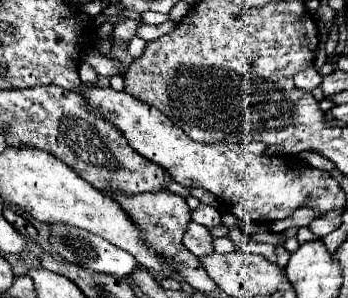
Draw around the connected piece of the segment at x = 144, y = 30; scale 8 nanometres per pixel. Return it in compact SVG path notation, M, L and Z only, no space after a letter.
M171 21L163 23L163 25L147 25L147 23L139 23L139 27L137 27L137 37L145 39L145 41L155 41L157 37L169 33L173 27L175 27L175 23L171 23Z

